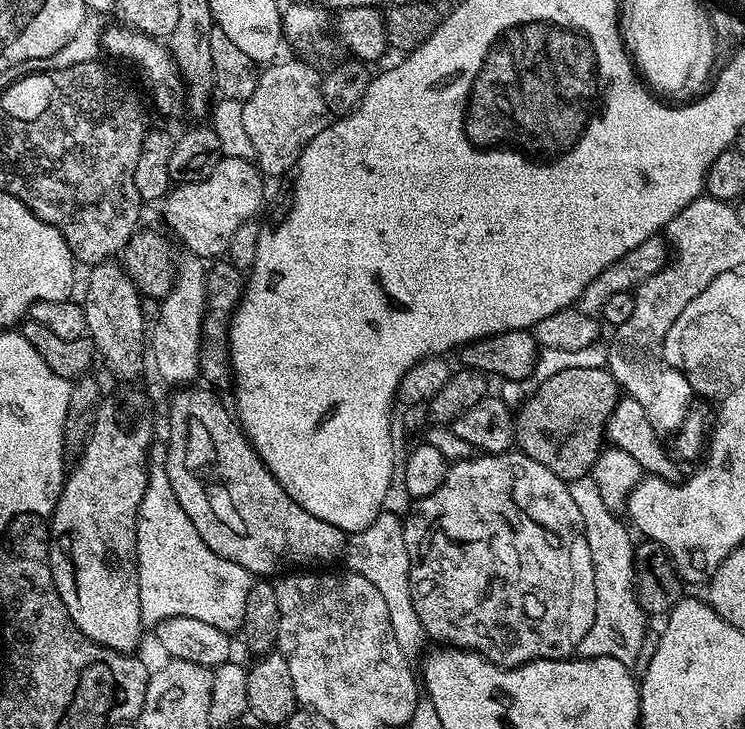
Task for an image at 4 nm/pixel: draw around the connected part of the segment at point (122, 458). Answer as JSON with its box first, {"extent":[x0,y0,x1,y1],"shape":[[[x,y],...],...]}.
{"extent":[48,392,153,654],"shape":[[[124,392],[109,404],[101,403],[92,432],[78,453],[80,461],[65,475],[64,489],[50,517],[48,557],[56,589],[70,618],[86,638],[125,654],[137,651],[146,631],[136,573],[136,524],[140,521],[140,503],[148,492],[148,450],[153,443],[152,416],[142,393]]]}

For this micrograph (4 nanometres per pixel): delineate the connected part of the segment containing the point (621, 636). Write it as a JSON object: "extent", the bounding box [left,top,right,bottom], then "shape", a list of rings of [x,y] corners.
{"extent":[568,475,646,662],"shape":[[[591,475],[568,484],[570,498],[578,506],[579,527],[584,527],[584,540],[588,543],[588,556],[592,559],[592,584],[596,587],[596,613],[584,637],[579,637],[578,652],[581,657],[613,656],[616,660],[632,662],[644,644],[644,619],[646,613],[636,599],[634,581],[634,539],[629,525],[619,520],[617,513],[602,502],[598,486]]]}

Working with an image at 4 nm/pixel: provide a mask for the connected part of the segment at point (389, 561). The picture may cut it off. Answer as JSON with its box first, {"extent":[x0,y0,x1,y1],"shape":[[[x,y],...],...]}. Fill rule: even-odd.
{"extent":[344,510,417,616],"shape":[[[385,510],[366,530],[353,533],[345,543],[344,562],[347,562],[345,565],[349,571],[359,574],[377,587],[386,601],[390,616],[408,616],[408,612],[412,612],[412,616],[417,614],[412,604],[409,551],[406,550],[404,523],[399,515]]]}

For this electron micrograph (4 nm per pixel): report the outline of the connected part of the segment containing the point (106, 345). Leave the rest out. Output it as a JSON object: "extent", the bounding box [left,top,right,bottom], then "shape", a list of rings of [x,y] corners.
{"extent":[84,259,146,380],"shape":[[[115,259],[91,265],[88,285],[84,288],[84,313],[88,336],[98,349],[98,356],[120,380],[136,380],[146,364],[146,324],[140,291],[128,276],[123,263]]]}

